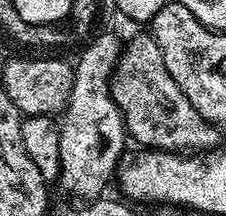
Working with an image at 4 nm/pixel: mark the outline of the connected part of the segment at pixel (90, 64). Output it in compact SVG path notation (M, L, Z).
M101 34L86 44L85 51L73 66L71 96L59 122L59 185L67 193L85 198L81 200L100 199L106 193L105 185L112 178L114 181L127 143L125 118L119 112L109 87L122 49L122 39L113 34Z

